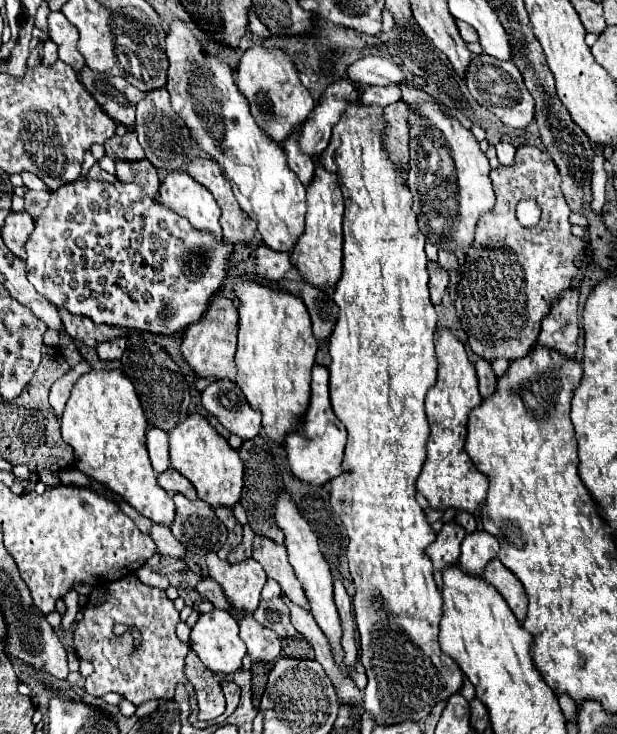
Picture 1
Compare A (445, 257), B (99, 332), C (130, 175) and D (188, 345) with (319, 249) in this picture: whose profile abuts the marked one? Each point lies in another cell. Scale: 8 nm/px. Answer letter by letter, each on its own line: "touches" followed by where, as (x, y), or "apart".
A: apart
B: apart
C: apart
D: apart

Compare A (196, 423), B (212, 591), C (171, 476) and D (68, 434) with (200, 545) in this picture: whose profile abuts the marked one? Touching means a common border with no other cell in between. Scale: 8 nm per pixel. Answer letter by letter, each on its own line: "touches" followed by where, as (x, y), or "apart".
A: touches (205, 502)
B: apart
C: touches (184, 495)
D: touches (174, 509)

